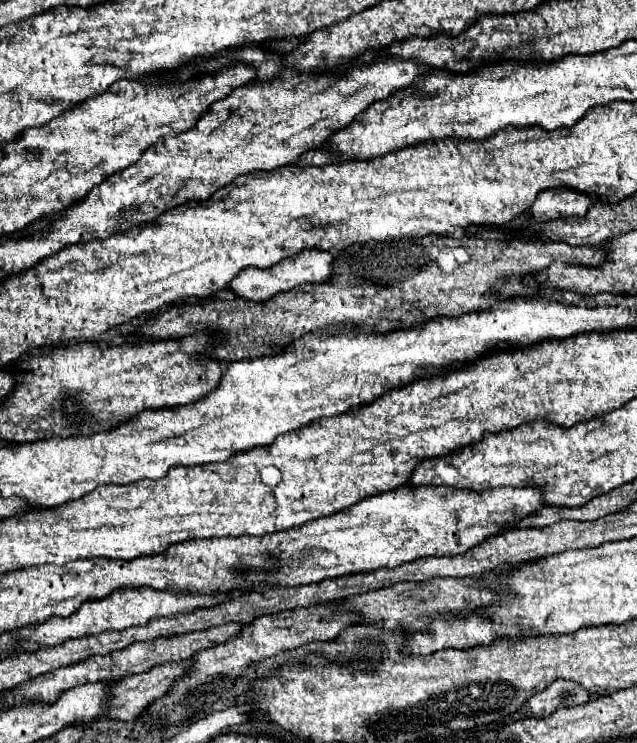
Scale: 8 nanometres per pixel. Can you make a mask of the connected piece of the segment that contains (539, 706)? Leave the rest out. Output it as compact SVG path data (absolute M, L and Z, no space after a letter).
M557 679L547 689L535 693L529 699L529 707L533 717L547 717L557 707L575 707L587 703L589 699L589 691L585 691L585 687L581 687L579 683Z

